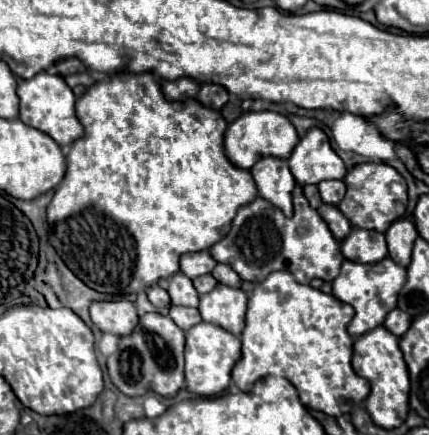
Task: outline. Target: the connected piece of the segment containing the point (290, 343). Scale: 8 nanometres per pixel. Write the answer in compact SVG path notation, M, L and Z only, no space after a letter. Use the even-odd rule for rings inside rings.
M279 270L269 274L265 280L255 284L247 308L247 324L241 332L241 358L233 366L231 378L239 390L247 392L251 386L265 376L283 376L299 392L299 398L311 410L319 410L327 416L341 416L347 406L361 404L369 394L369 382L355 374L351 368L353 340L347 334L345 326L353 318L353 308L341 304L335 296L315 290L311 286L299 284L291 272Z

